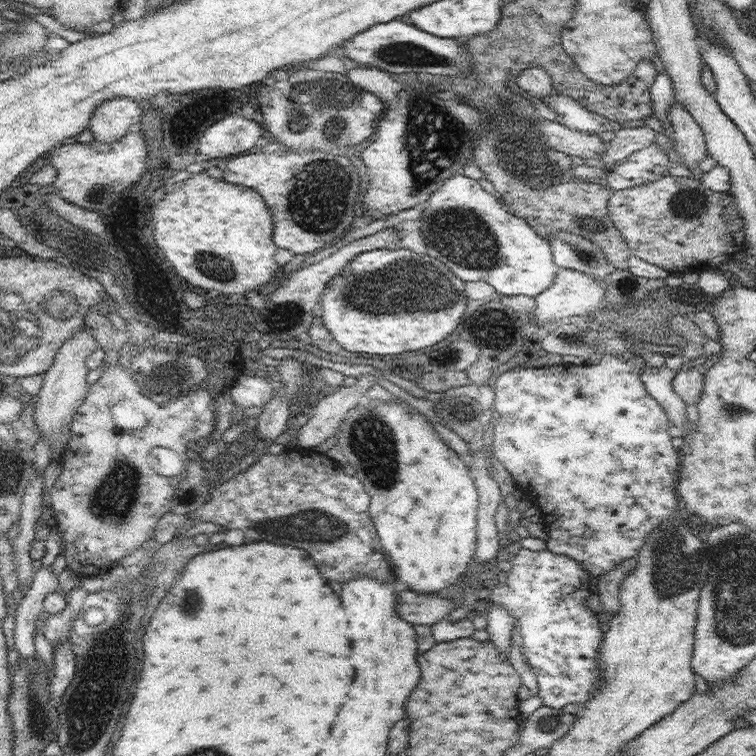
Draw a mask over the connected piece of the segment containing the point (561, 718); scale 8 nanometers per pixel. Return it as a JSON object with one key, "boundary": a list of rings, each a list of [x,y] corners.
{"boundary":[[[540,705],[531,715],[528,715],[523,725],[520,746],[528,752],[535,752],[532,748],[550,748],[552,743],[566,735],[574,723],[575,715],[564,712],[559,708]]]}

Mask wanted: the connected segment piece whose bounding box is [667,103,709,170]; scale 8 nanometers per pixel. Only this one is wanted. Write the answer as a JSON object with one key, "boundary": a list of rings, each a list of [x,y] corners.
{"boundary":[[[672,104],[667,111],[669,131],[681,162],[689,170],[698,169],[699,162],[709,154],[702,129],[684,106]]]}

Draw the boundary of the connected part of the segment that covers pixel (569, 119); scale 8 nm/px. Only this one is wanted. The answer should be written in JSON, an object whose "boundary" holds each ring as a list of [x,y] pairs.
{"boundary":[[[558,90],[552,91],[546,97],[540,97],[540,101],[558,114],[560,117],[557,121],[570,130],[599,135],[602,132],[608,132],[608,130],[617,131],[621,128],[621,125],[616,121],[587,110],[574,97]]]}

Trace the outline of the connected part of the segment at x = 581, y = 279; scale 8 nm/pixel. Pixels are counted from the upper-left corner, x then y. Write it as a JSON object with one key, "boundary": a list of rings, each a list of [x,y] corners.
{"boundary":[[[558,268],[556,278],[550,287],[535,296],[535,308],[531,311],[529,318],[535,326],[547,329],[552,320],[566,318],[566,316],[578,316],[578,314],[586,314],[586,312],[596,312],[592,308],[600,306],[600,302],[604,302],[605,298],[605,280],[592,280],[592,276],[586,276],[584,272]]]}

